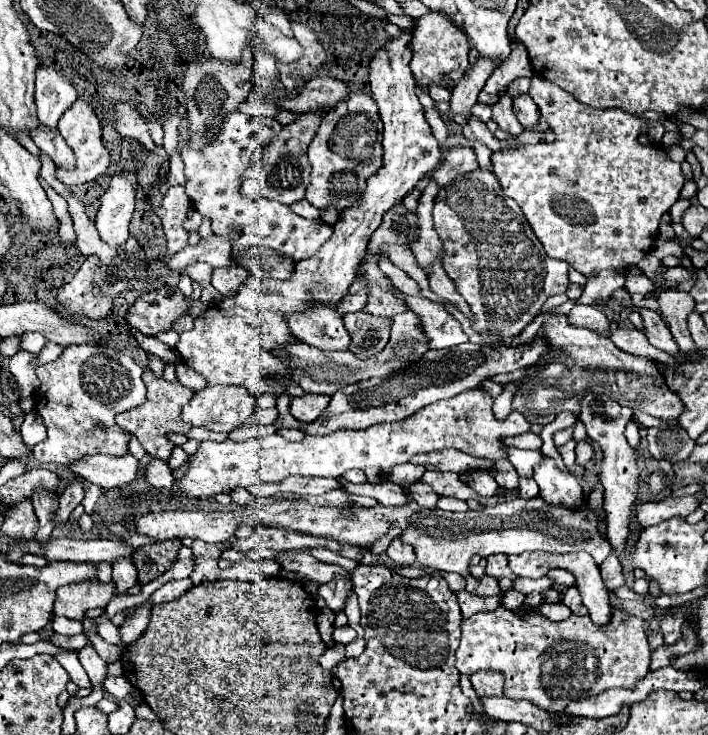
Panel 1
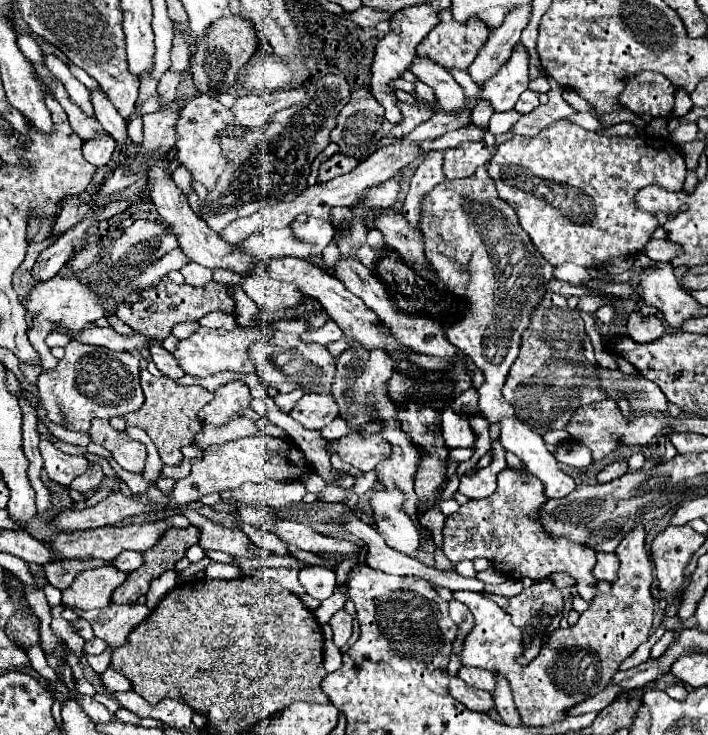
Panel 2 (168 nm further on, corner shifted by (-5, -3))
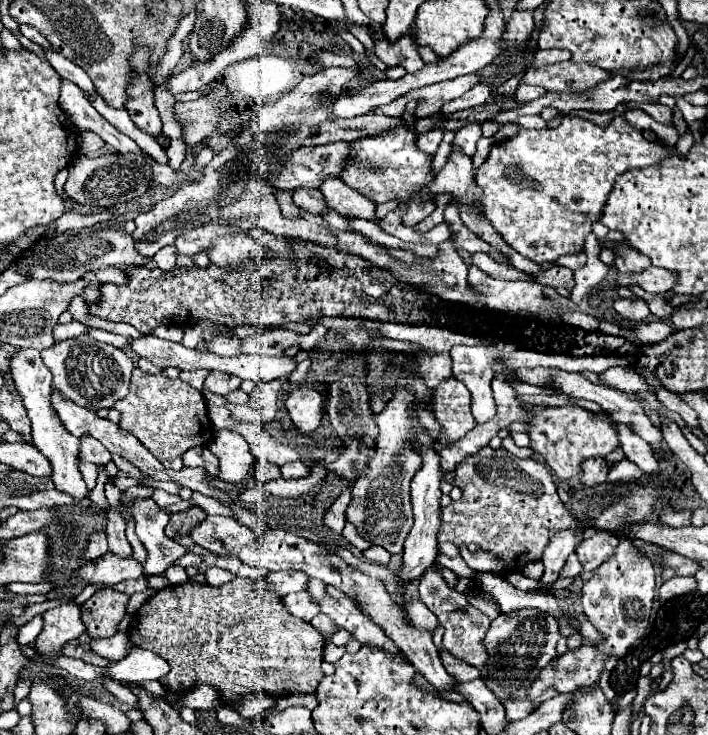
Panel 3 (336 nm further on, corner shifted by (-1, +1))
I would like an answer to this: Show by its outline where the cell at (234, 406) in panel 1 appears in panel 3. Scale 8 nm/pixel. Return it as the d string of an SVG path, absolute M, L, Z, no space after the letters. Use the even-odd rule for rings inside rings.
M209 372L209 376L205 378L205 388L211 390L213 394L227 394L231 390L237 390L241 384L241 378L235 378L235 376L229 376L229 374L223 374L223 372Z

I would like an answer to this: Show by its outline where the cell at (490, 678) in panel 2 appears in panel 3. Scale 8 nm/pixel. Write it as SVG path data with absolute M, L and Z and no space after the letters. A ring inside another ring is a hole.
M439 648L439 658L441 658L445 670L447 670L457 682L469 682L469 680L475 680L475 678L481 676L475 666L463 662L463 660L459 660L459 658L455 658L453 654L449 654L447 648Z

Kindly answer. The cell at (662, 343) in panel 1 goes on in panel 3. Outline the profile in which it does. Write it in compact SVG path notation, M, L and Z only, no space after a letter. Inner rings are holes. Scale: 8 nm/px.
M617 298L613 304L615 312L629 322L645 322L651 314L647 304L641 298Z

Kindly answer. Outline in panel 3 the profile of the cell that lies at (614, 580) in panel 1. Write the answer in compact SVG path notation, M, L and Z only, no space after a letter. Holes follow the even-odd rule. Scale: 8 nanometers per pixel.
M595 532L579 544L577 548L579 562L587 572L593 572L603 564L603 560L607 560L615 552L617 544L619 544L619 538L615 534Z

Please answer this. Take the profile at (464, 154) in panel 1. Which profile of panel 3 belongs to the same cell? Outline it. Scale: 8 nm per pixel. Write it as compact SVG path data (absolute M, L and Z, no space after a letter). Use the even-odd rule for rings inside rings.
M467 124L457 130L453 144L459 146L459 150L463 150L467 156L471 156L475 154L475 144L479 138L481 138L481 124Z

